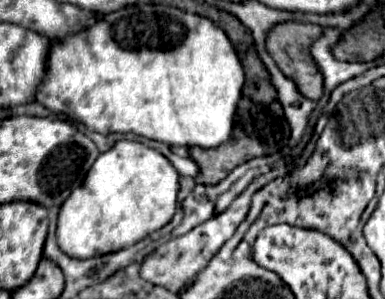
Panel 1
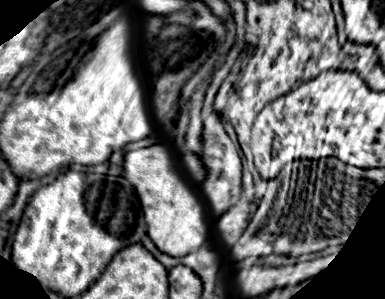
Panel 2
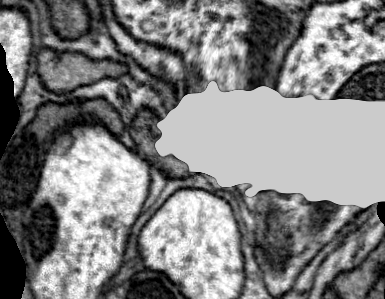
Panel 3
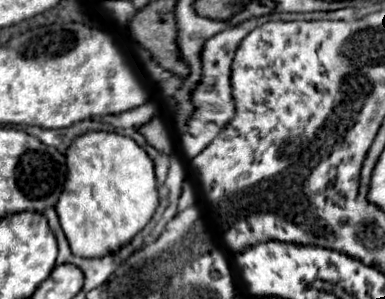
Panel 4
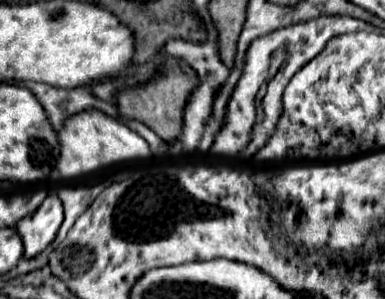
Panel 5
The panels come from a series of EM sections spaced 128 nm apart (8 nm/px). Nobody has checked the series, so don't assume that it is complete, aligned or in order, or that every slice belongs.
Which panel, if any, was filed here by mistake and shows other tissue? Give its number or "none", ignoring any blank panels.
none

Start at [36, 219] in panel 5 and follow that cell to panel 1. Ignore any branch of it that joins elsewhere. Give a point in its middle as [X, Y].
[47, 286]

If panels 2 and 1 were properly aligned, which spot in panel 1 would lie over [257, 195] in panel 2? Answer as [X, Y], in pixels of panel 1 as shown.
[210, 270]

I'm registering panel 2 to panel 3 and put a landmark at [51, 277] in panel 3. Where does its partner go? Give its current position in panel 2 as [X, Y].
[10, 128]

